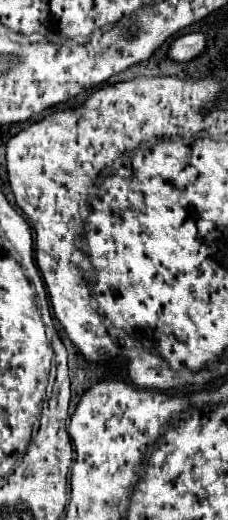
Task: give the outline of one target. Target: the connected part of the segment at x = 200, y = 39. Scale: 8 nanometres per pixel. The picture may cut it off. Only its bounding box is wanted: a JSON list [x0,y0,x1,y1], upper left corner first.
[169,32,207,62]

